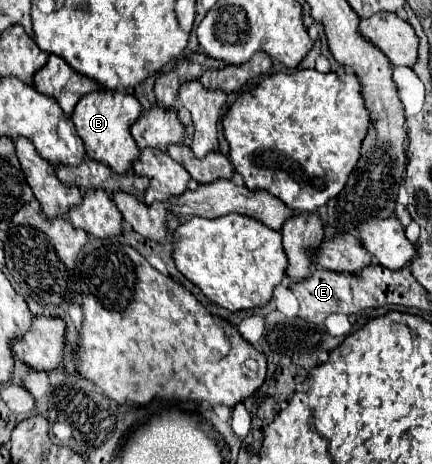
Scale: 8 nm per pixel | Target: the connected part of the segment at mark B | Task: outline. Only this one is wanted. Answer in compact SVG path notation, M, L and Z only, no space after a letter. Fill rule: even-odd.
M100 90L82 96L70 120L74 122L76 132L84 142L86 154L92 160L108 164L114 172L124 174L126 170L132 168L132 162L140 156L140 148L130 134L130 126L138 120L140 114L142 114L142 106L134 96L116 90Z

